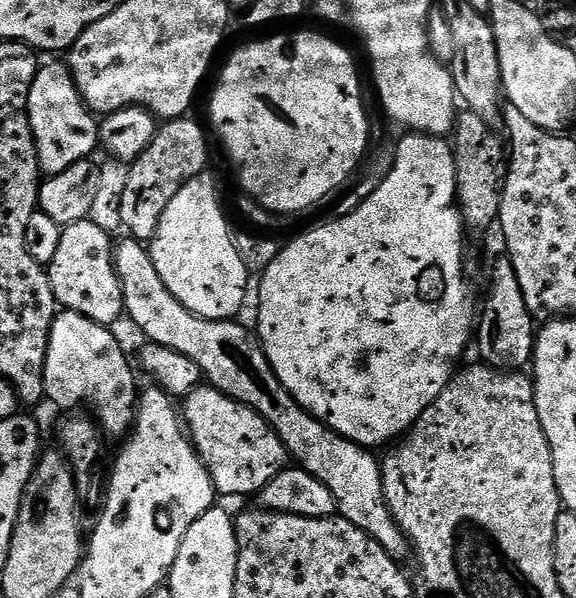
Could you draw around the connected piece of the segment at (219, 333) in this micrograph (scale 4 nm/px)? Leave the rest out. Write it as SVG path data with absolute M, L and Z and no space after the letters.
M132 237L124 238L116 240L113 249L113 267L117 270L117 276L121 282L121 292L125 302L124 314L127 319L129 315L130 321L146 335L144 338L148 342L158 343L167 349L175 349L175 353L183 353L183 357L195 361L195 365L199 365L202 376L207 380L208 386L217 388L227 397L247 405L252 411L259 412L267 421L267 425L271 425L273 432L281 438L286 452L292 458L293 455L297 458L296 466L300 470L311 473L316 479L323 481L323 485L327 485L327 489L331 489L337 502L340 518L351 521L351 525L363 529L363 533L367 533L367 537L374 539L391 558L398 561L410 558L409 538L401 532L399 525L393 519L393 514L385 504L381 463L373 456L376 454L372 450L351 442L350 439L345 439L327 425L323 425L311 413L304 411L291 397L291 393L287 393L287 389L283 389L279 377L275 377L265 356L265 351L261 347L261 340L250 328L248 331L243 324L237 323L241 321L204 319L191 313L179 301L175 301L171 289L167 289L167 285L163 285L163 281L159 281L159 272L155 270L155 261L151 261L148 246L142 240Z

